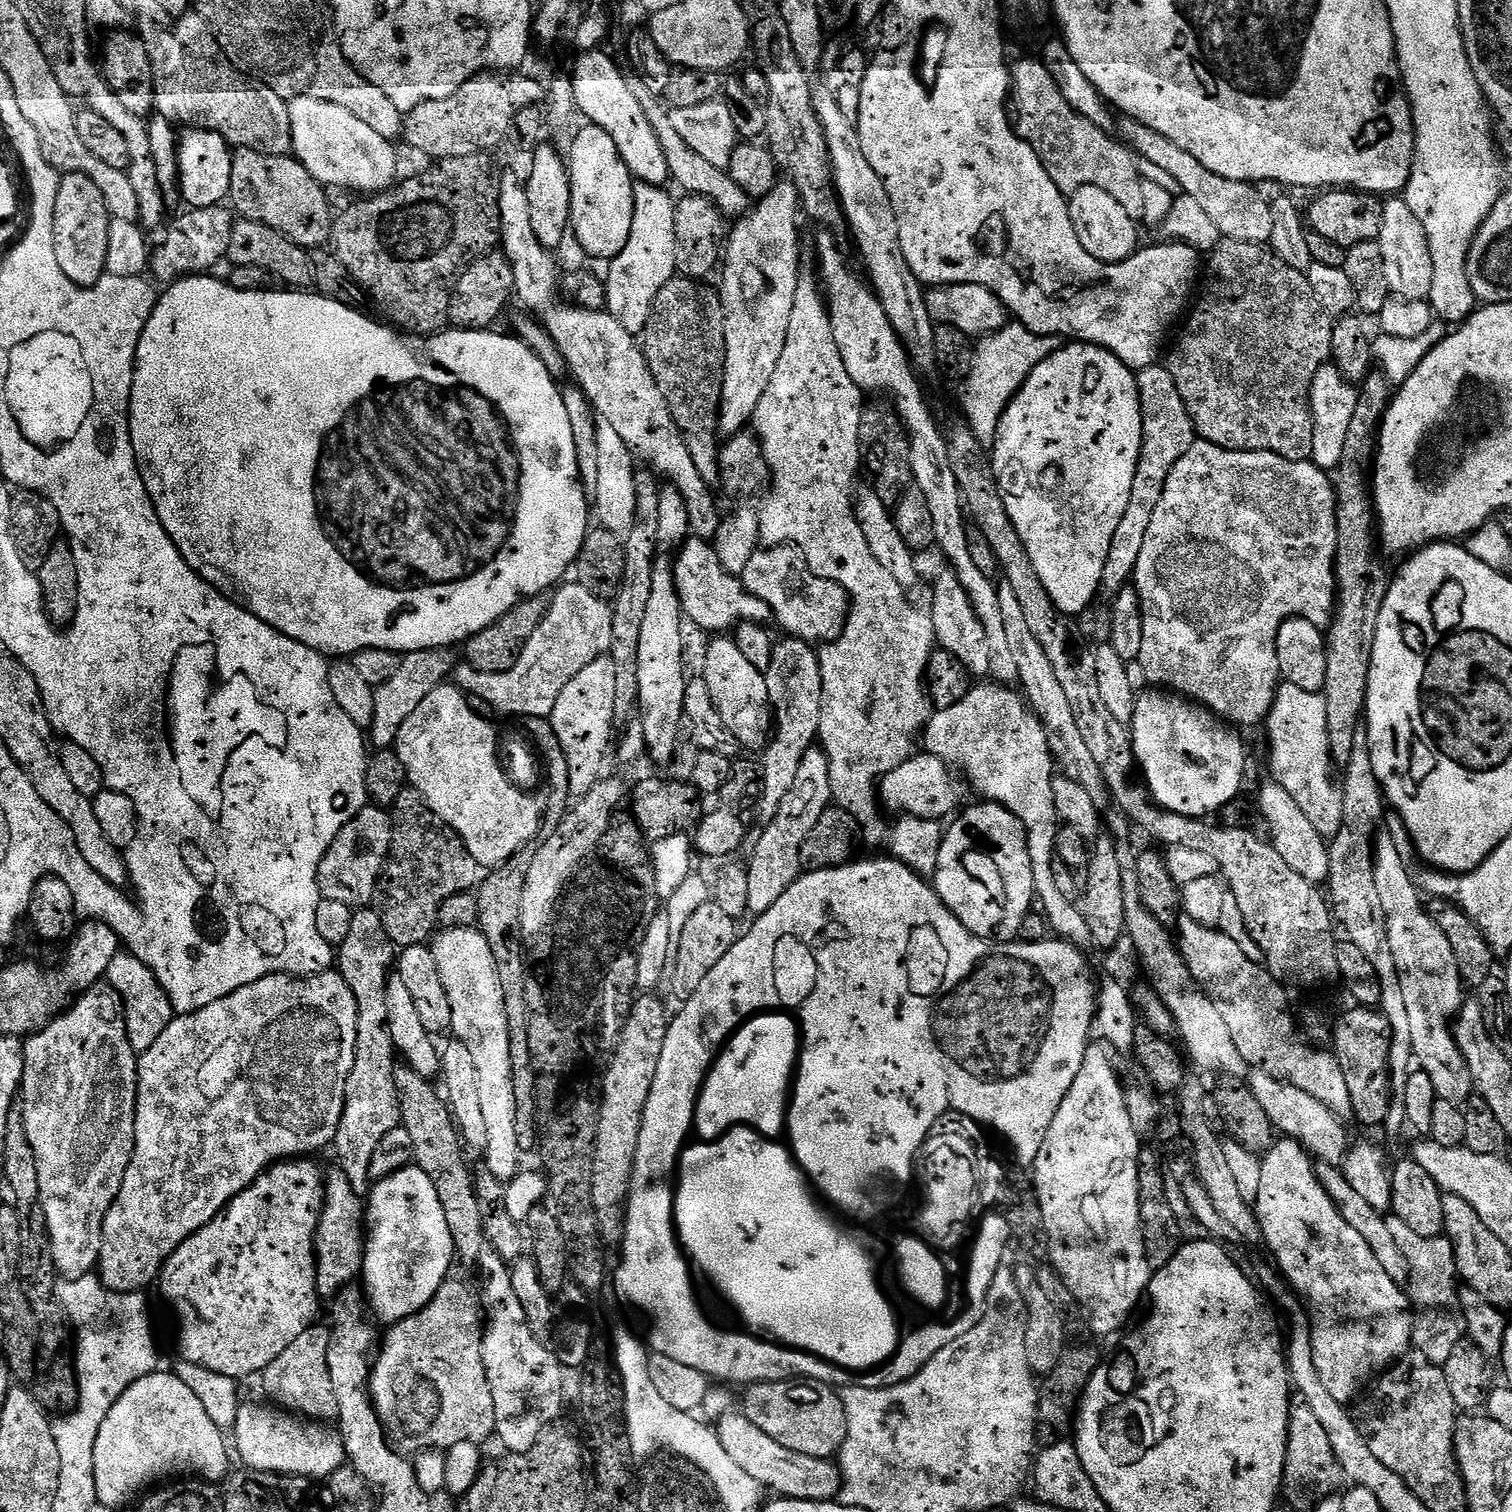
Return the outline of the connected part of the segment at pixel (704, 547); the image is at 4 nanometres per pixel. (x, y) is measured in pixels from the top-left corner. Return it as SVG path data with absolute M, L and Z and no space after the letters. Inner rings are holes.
M699 538L685 540L682 547L675 553L674 571L676 574L676 589L680 595L680 607L683 615L688 616L700 628L705 628L712 634L724 634L735 629L744 620L755 624L771 621L771 610L754 594L744 588L744 581L739 575L730 573L720 564L716 549L709 541ZM680 552L680 553L679 553Z

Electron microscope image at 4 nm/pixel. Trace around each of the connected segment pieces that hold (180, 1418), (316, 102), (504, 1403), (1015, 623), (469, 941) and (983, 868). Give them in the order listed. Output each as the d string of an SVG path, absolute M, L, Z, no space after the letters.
M171 1371L150 1373L131 1384L126 1394L114 1402L110 1414L106 1414L106 1422L102 1422L102 1430L98 1430L98 1442L94 1446L97 1501L117 1510L123 1504L131 1505L157 1482L179 1477L176 1476L179 1472L189 1472L192 1478L201 1481L223 1481L230 1472L230 1448L224 1445L224 1436L220 1427L210 1422L210 1414L206 1414L206 1406L202 1406L198 1394L182 1378Z
M297 96L289 103L290 126L292 127L292 152L318 183L332 188L354 188L358 194L375 194L393 187L396 176L396 152L393 141L370 130L362 118L354 118L350 110L334 106L334 102L322 102L318 98Z
M529 1322L521 1324L486 1324L482 1358L486 1366L486 1378L490 1382L490 1394L494 1394L495 1435L505 1444L508 1452L525 1452L545 1435L548 1423L564 1408L565 1369L556 1361L556 1354L534 1331Z
M1006 583L999 585L998 603L1002 609L1004 633L1006 633L1012 656L1018 665L1019 687L1029 707L1035 712L1046 730L1046 738L1052 751L1055 767L1063 775L1078 782L1078 786L1082 786L1090 794L1090 798L1094 798L1097 808L1107 809L1107 804L1110 804L1110 793L1108 785L1104 782L1102 770L1098 770L1098 762L1094 762L1094 757L1090 755L1090 750L1078 731L1078 722L1074 722L1074 713L1070 710L1070 702L1054 674L1054 666L1050 666L1050 662L1046 659L1046 650L1042 650L1038 638L1034 638L1034 633L1024 617L1022 605L1018 602L1013 587Z
M471 927L445 928L437 931L430 947L434 954L434 962L438 962L438 974L442 978L442 986L446 986L446 998L450 998L451 1035L461 1040L466 1050L470 1050L471 1056L474 1057L474 1070L478 1070L478 1099L486 1122L486 1155L488 1155L486 1168L498 1179L507 1182L521 1167L522 1149L518 1146L518 1130L516 1129L516 1103L510 1070L510 1034L506 1026L506 1006L503 1004L502 982L498 978L498 966L494 962L492 945L486 942L486 938L479 930Z
M976 803L980 804L973 808L965 807L951 821L953 824L947 825L938 854L934 887L942 903L956 915L962 926L966 926L968 932L973 932L983 940L1011 942L1021 935L1020 927L1028 916L1028 907L1034 904L1036 887L1028 853L1028 839L1022 822L1017 816L1010 814L1010 810L1006 810L1001 804Z

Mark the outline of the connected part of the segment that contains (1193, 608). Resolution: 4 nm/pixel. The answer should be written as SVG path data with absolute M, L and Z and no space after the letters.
M1197 439L1196 443L1190 446L1190 450L1186 450L1186 454L1178 458L1178 462L1170 470L1170 478L1166 478L1162 498L1158 498L1154 518L1150 518L1146 542L1142 542L1134 573L1134 587L1140 593L1144 619L1139 661L1145 670L1148 684L1175 690L1179 695L1204 705L1208 711L1216 713L1221 720L1232 726L1256 724L1259 720L1260 723L1267 721L1272 711L1272 703L1276 700L1276 690L1282 683L1276 649L1278 630L1287 620L1297 618L1308 620L1322 630L1327 629L1332 622L1338 599L1334 567L1337 542L1334 480L1327 471L1312 463L1311 459L1287 461L1286 458L1269 452L1235 452L1222 446L1214 446L1209 440Z

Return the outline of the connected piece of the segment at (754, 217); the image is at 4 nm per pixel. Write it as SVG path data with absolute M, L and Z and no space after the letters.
M788 178L781 179L764 196L755 201L754 207L745 212L743 216L731 225L726 236L726 251L722 256L722 272L724 268L724 281L718 284L720 301L724 307L724 321L726 322L726 362L724 363L724 381L722 382L722 398L720 399L720 426L718 429L721 437L736 436L745 431L753 423L753 416L762 402L762 394L766 394L766 386L770 386L770 378L774 378L774 369L778 366L778 358L782 358L782 346L786 346L786 334L790 330L790 310L794 310L794 290L798 290L798 274L802 269L800 263L800 228L796 219L801 219L800 195Z

